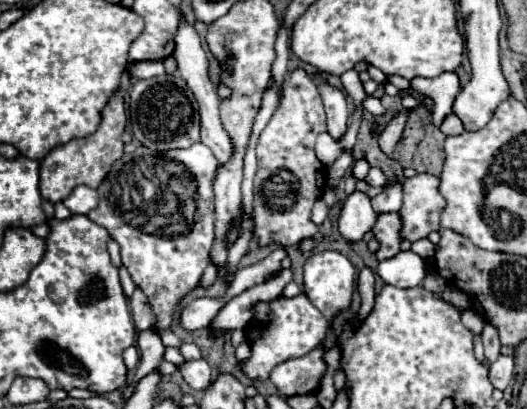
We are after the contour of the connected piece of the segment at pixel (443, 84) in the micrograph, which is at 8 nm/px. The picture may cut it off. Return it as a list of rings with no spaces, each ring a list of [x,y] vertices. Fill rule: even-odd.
[[[446,72],[436,78],[412,78],[410,88],[422,96],[432,98],[432,102],[434,102],[434,112],[432,112],[434,120],[432,122],[434,122],[434,126],[440,126],[452,110],[456,94],[460,92],[460,82],[454,72]]]

